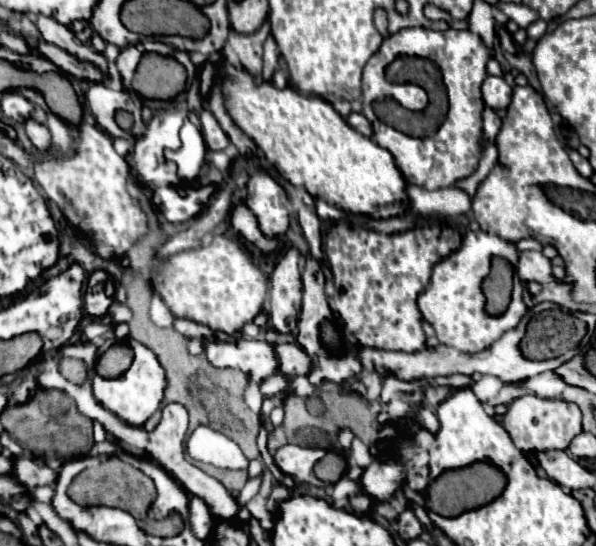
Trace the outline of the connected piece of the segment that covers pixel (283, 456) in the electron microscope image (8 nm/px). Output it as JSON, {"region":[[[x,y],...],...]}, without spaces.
{"region":[[[286,444],[278,448],[274,454],[274,464],[284,472],[296,478],[298,483],[306,483],[320,488],[326,484],[314,474],[314,464],[324,456],[326,452],[320,448],[302,448],[294,444]]]}

